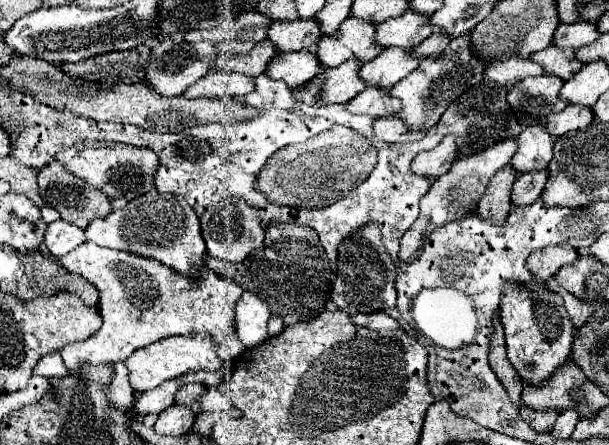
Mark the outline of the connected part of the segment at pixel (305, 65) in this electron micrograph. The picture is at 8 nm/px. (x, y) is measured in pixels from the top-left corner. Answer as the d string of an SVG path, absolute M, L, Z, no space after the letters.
M299 51L299 53L277 53L265 71L271 79L285 81L287 87L295 89L313 79L315 75L321 73L321 65L317 57L309 51Z

